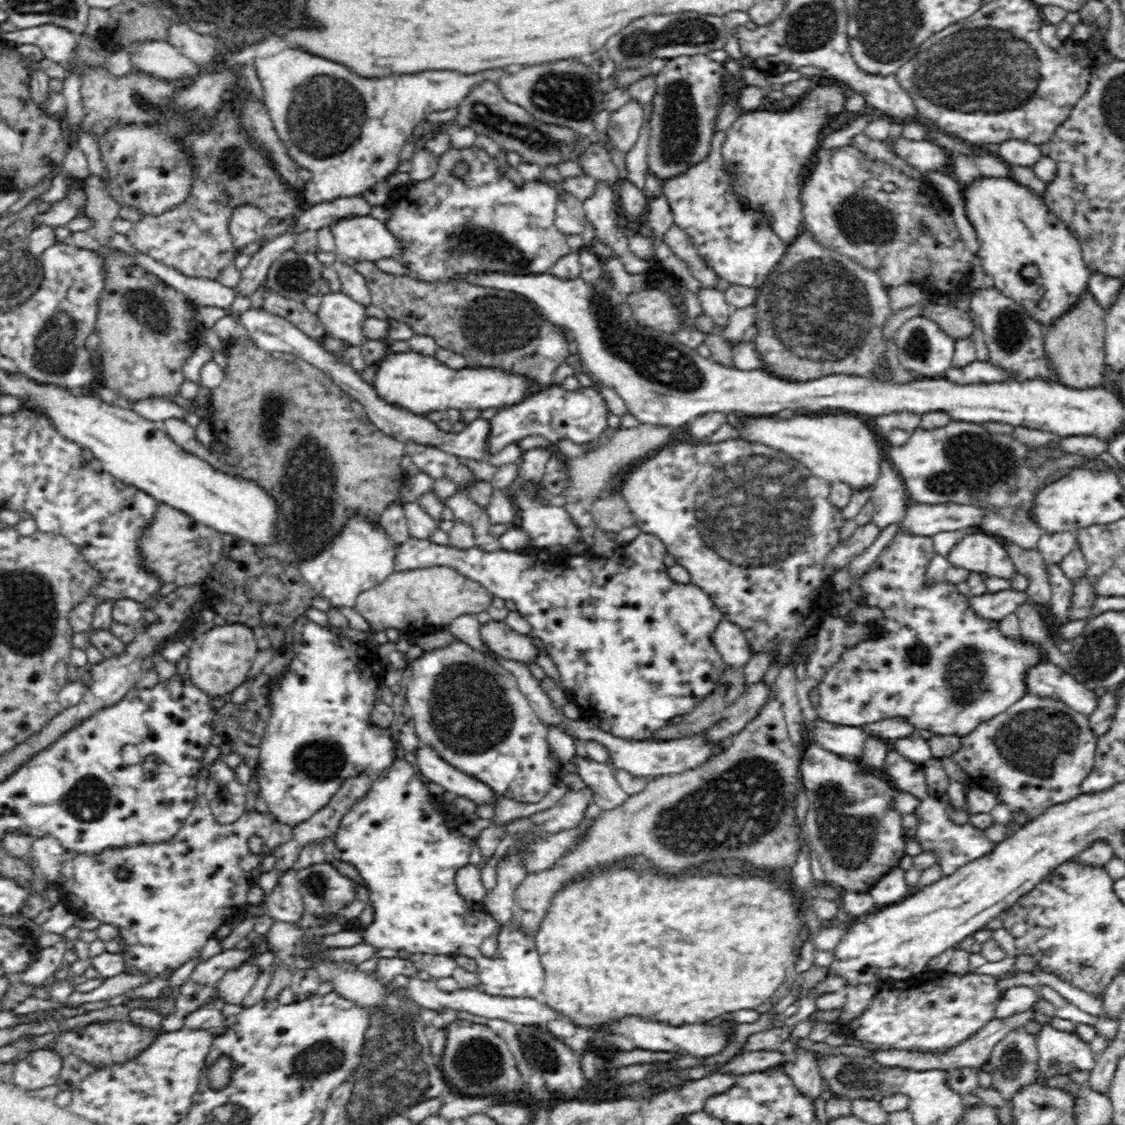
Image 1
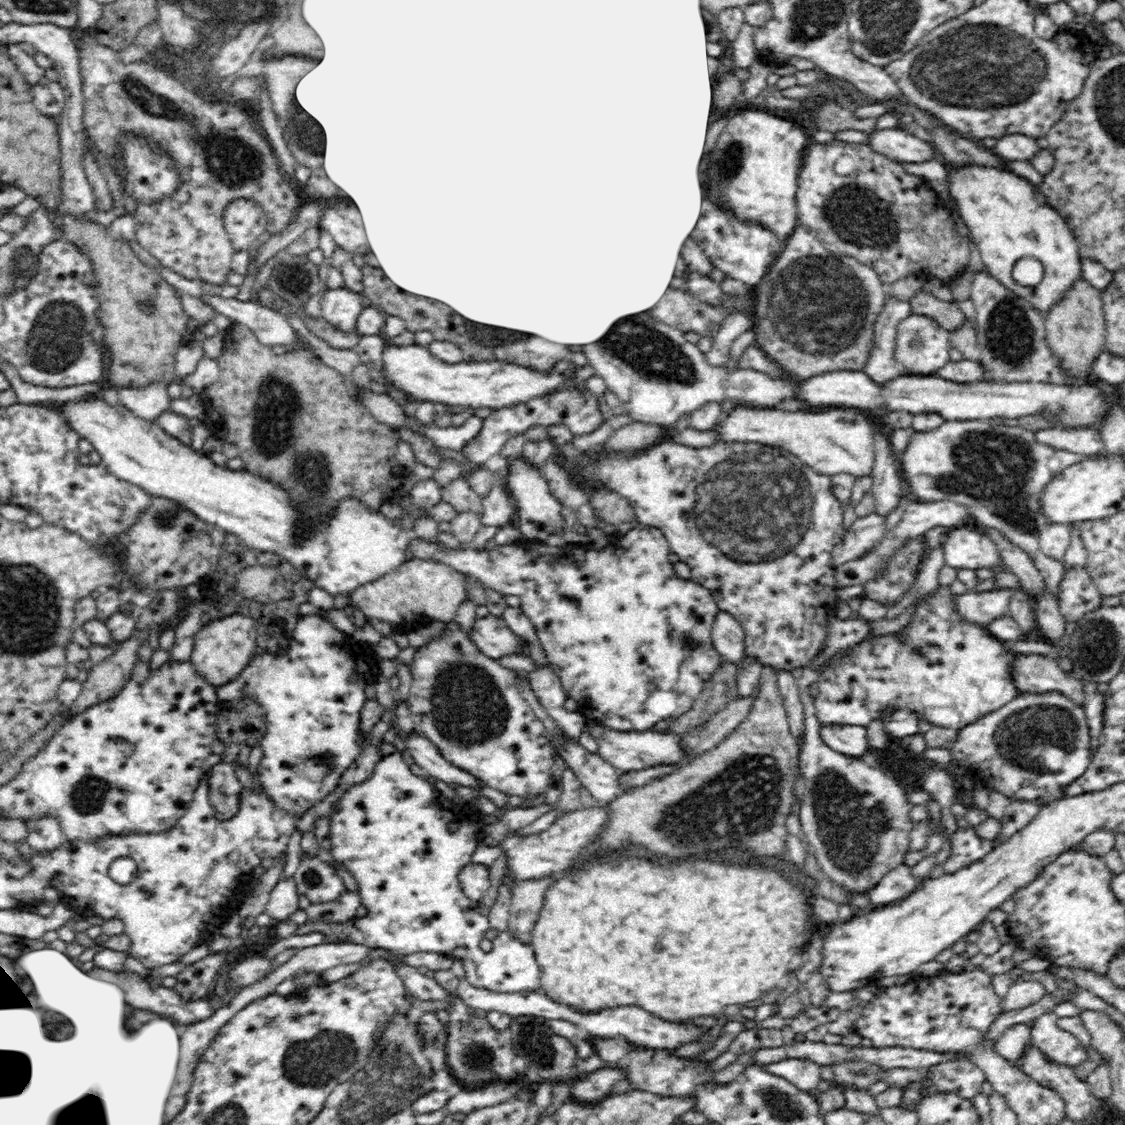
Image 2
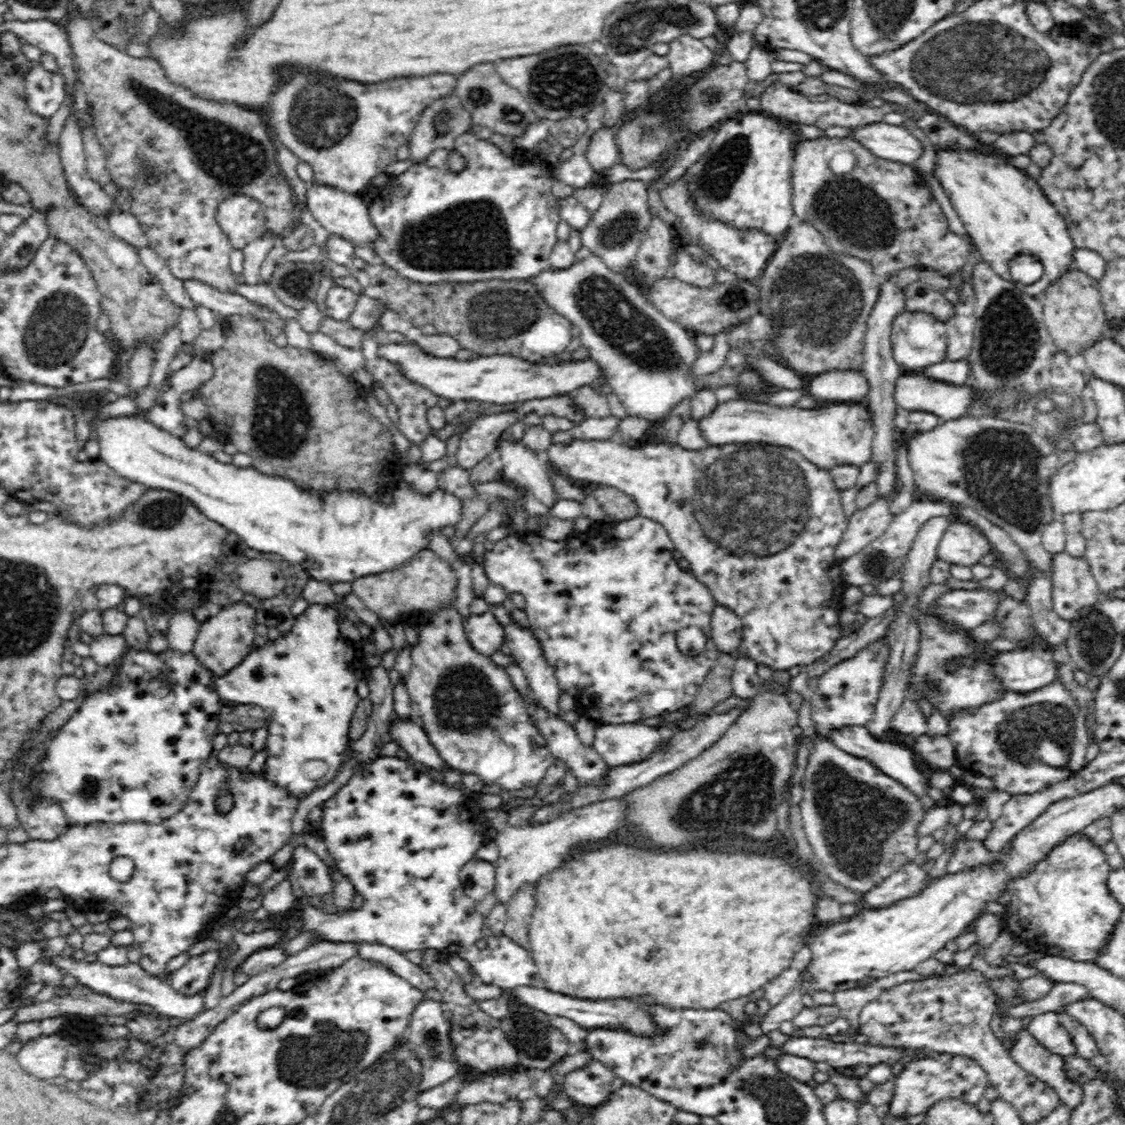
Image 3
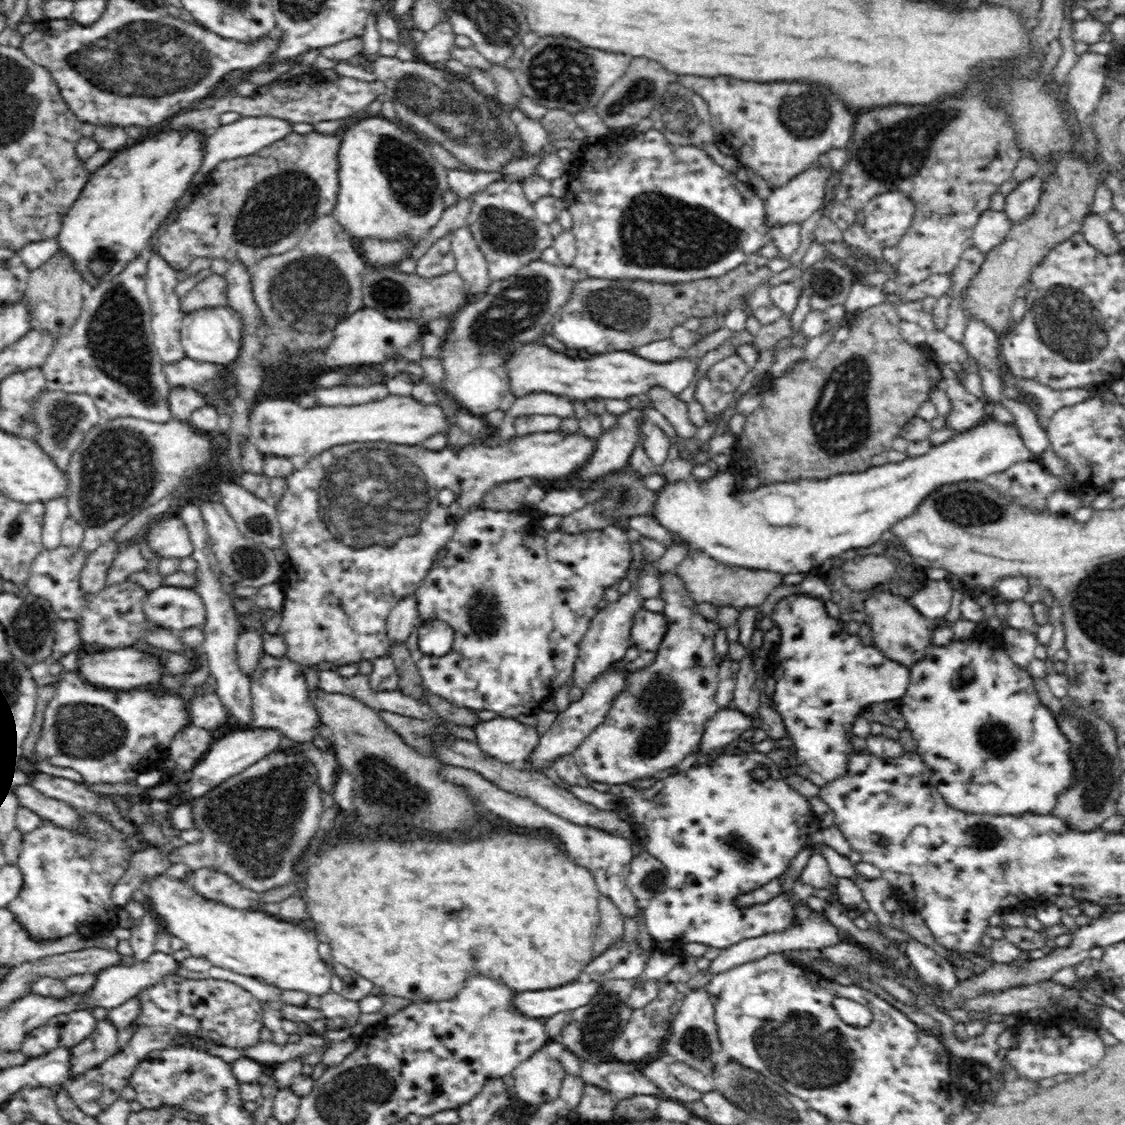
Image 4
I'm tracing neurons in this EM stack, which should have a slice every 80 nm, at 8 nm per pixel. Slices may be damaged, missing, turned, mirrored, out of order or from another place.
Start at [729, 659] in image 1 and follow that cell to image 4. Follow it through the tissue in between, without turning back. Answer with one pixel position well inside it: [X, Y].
[401, 619]

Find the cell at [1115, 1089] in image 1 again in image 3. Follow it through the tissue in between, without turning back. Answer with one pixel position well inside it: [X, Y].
[1109, 1027]

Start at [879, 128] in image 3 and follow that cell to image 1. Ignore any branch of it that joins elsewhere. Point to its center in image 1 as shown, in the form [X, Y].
[924, 155]

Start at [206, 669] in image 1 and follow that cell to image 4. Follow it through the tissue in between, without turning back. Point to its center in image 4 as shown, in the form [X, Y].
[903, 636]

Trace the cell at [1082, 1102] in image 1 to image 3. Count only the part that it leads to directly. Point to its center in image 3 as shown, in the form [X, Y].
[1041, 1063]

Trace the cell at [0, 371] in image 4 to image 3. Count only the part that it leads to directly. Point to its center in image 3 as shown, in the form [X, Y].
[1109, 362]

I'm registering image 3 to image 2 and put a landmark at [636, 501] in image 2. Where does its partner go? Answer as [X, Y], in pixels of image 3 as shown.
[636, 501]

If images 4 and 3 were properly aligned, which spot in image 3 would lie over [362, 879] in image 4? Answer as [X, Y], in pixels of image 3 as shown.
[762, 879]

